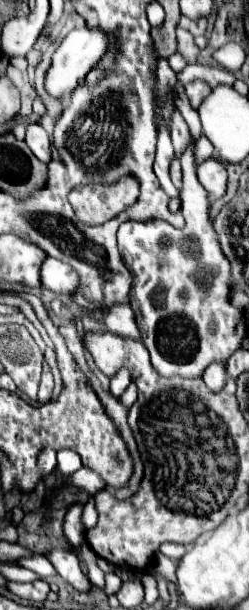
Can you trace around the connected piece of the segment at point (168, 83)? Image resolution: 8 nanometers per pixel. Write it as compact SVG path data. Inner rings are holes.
M160 59L157 64L156 75L160 105L162 105L176 84L176 74L171 69L167 59Z

